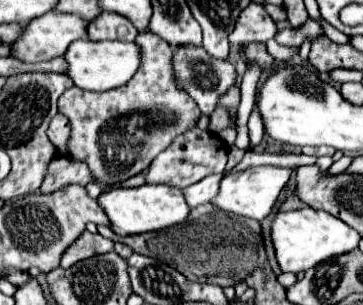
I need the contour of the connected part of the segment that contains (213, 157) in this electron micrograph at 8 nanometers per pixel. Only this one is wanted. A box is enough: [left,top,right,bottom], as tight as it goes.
[146,127,228,189]

